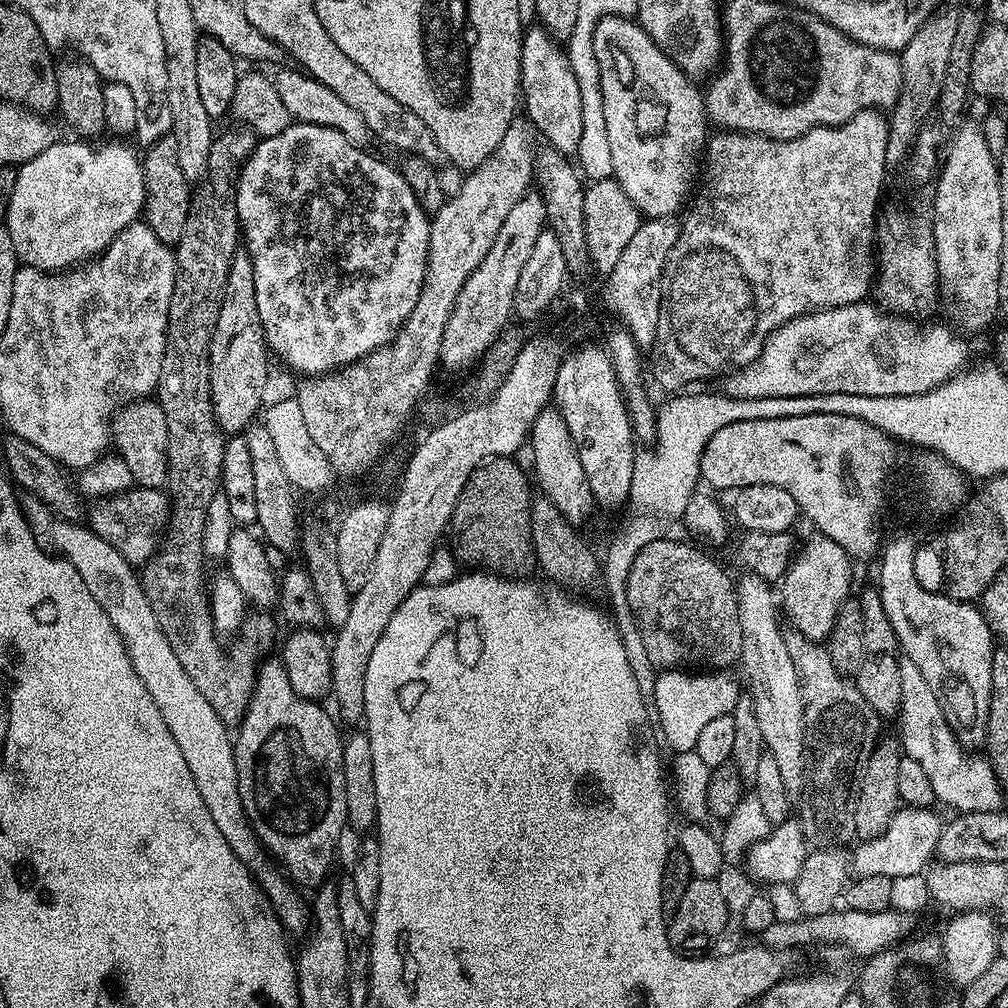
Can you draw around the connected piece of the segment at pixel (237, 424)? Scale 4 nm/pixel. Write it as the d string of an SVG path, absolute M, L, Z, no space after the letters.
M240 250L232 257L232 265L226 274L224 301L208 347L212 409L221 432L243 433L257 419L265 403L264 391L268 388L268 356L270 349L264 339L264 327L260 325L254 294L254 266L247 251Z

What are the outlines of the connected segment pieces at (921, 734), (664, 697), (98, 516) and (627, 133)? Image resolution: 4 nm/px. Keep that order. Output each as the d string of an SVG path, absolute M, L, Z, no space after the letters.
M904 658L900 662L900 673L902 706L898 717L898 725L900 724L898 744L903 755L905 757L908 755L920 767L920 772L928 779L933 794L942 803L956 808L952 810L957 813L997 811L1001 807L1002 789L996 780L992 765L983 755L969 754L956 741L955 734L950 730L942 714L942 706L938 706L938 698L934 698L934 690L930 690L930 682L922 678L922 670L918 670L914 662Z
M664 670L650 688L650 700L658 721L658 732L663 743L672 747L673 753L691 752L696 747L702 730L713 718L732 715L734 706L742 699L742 684L724 670L708 670L705 676L691 676L688 670Z
M133 486L125 492L93 499L89 503L92 505L86 508L86 524L94 534L110 542L110 546L114 546L114 550L118 550L128 564L143 566L151 556L156 555L162 543L162 533L170 515L164 506L169 502L169 497L161 489Z
M607 16L596 23L594 30L594 58L598 58L598 74L602 86L602 111L606 118L606 139L610 142L610 155L614 162L612 167L613 177L620 184L620 189L634 202L638 211L648 218L672 218L675 212L684 204L688 191L692 188L692 179L696 176L696 159L701 159L706 148L706 135L704 136L704 120L706 124L706 100L695 88L690 77L668 57L649 36L635 19L626 16Z

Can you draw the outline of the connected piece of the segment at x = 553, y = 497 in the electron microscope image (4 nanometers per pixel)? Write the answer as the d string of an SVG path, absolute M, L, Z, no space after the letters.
M555 407L543 408L538 418L534 418L534 426L530 433L530 448L531 444L532 468L536 471L534 484L537 489L540 487L544 491L541 492L543 499L558 506L558 514L562 514L562 518L566 518L571 524L579 525L580 520L590 519L592 511L597 511L598 505L590 490L586 470L582 470L576 443L570 438L570 432L566 430L566 422Z

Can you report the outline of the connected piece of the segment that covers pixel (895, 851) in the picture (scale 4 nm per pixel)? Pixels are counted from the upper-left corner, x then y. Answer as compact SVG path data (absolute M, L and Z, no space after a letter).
M901 807L894 814L888 829L877 840L866 840L859 845L860 856L851 857L851 871L856 876L891 877L923 873L929 867L928 859L936 856L941 827L942 820L930 809Z

